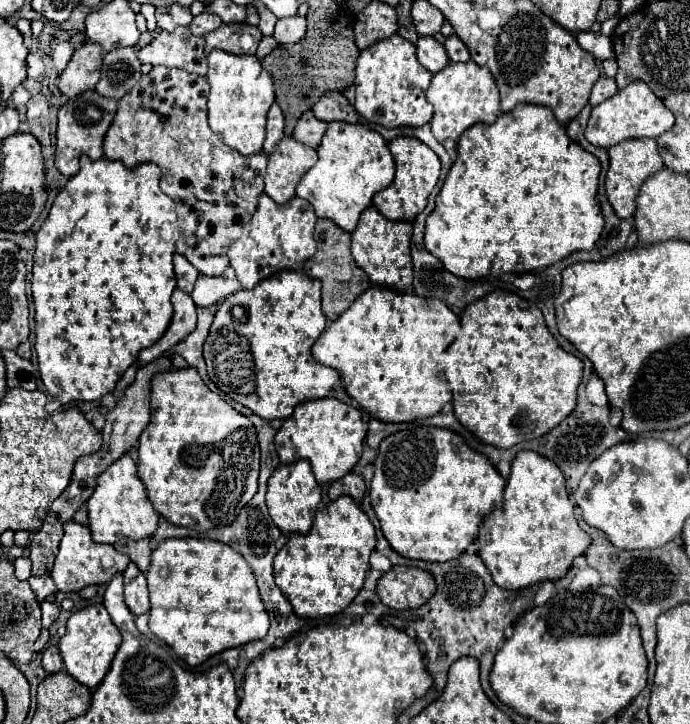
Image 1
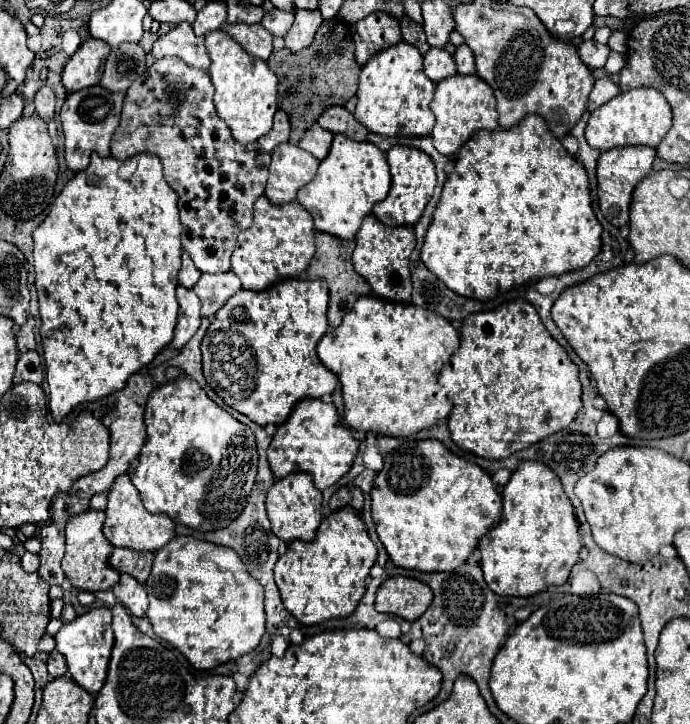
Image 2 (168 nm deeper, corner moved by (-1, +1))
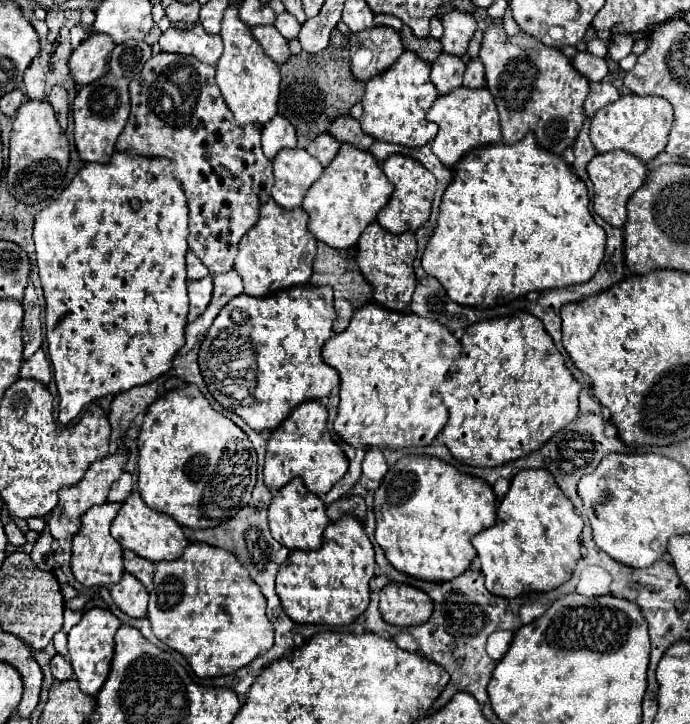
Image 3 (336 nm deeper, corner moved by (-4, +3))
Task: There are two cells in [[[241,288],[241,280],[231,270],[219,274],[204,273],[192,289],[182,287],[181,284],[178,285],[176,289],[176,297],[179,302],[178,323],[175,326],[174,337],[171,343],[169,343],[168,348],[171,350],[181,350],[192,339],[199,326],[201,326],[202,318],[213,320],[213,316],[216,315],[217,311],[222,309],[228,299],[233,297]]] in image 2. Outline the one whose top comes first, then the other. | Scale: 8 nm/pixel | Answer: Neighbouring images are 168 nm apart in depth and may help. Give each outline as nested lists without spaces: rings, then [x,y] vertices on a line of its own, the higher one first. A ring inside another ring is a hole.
[[[231,270],[219,274],[202,274],[196,285],[192,287],[201,302],[202,318],[213,320],[217,311],[222,309],[228,299],[241,288],[241,280]]]
[[[180,284],[176,289],[176,297],[179,302],[178,323],[175,326],[174,337],[168,345],[171,350],[181,350],[202,323],[200,314],[202,306],[195,291]]]

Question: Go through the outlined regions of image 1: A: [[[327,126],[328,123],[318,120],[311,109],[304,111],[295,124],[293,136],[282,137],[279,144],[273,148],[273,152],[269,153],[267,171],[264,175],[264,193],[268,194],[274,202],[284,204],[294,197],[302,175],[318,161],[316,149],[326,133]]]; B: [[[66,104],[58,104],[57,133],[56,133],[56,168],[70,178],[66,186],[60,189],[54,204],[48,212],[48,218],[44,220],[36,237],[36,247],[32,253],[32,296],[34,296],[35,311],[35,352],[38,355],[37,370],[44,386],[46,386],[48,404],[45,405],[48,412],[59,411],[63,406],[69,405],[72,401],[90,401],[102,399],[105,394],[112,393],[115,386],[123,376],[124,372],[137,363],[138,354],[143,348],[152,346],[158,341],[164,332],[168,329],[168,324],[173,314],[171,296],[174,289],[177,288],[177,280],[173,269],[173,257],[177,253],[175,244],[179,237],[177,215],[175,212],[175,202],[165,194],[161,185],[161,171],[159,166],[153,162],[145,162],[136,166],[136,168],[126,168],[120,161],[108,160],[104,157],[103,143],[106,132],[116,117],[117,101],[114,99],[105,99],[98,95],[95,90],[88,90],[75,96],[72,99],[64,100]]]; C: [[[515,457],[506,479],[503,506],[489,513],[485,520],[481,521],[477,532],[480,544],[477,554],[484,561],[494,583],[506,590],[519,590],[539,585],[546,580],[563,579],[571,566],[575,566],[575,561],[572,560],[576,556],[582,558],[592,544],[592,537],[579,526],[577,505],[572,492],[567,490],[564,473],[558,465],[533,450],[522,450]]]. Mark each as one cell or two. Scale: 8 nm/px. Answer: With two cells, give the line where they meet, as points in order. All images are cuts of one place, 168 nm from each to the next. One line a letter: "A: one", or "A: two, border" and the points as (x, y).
A: two, border (292, 136), (304, 144), (315, 149)
B: two, border (102, 157), (92, 160), (85, 154), (82, 154), (78, 158), (78, 171), (69, 177)
C: one

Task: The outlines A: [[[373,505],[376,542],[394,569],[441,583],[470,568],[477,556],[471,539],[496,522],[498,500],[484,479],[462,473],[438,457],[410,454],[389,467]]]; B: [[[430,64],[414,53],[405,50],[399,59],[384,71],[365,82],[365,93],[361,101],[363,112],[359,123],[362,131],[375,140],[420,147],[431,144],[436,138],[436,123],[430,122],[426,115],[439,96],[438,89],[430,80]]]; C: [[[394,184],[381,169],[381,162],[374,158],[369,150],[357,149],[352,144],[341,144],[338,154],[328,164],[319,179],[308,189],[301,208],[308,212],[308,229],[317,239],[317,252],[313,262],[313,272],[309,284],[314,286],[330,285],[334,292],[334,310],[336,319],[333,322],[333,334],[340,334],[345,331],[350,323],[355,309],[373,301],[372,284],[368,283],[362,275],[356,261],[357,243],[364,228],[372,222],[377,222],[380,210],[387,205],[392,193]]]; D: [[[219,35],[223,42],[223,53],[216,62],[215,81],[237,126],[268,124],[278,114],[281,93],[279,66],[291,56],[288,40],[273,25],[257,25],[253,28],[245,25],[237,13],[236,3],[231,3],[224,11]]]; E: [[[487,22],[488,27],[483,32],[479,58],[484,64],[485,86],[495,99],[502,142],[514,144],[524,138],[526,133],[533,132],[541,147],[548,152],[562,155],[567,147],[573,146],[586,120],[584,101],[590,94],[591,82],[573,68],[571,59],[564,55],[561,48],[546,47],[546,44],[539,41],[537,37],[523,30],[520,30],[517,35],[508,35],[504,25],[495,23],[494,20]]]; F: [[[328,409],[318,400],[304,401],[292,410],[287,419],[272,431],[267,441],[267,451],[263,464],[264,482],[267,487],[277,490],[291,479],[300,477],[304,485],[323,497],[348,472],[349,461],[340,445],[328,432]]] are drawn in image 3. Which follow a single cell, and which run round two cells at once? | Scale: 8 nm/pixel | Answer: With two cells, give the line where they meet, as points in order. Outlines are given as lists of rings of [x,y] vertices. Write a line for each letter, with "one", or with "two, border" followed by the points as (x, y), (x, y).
A: one
B: one
C: two, border (317, 242), (324, 242), (334, 248), (355, 247)
D: two, border (251, 28), (251, 34), (278, 66)
E: one
F: one

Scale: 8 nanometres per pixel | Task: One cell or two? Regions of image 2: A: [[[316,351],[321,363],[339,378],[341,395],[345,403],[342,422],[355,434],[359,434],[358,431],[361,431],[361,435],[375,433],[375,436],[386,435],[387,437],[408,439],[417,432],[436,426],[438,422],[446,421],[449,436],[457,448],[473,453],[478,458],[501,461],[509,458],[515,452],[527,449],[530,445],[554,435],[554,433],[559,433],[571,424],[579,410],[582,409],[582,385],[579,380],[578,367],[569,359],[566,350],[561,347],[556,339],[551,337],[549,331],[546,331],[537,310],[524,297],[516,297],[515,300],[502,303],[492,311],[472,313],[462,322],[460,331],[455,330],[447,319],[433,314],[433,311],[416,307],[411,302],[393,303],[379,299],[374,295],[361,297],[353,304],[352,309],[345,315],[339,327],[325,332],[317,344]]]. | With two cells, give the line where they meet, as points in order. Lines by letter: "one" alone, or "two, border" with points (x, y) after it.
A: two, border (459, 331), (458, 348), (442, 366), (436, 377), (440, 390), (452, 405), (446, 421)

